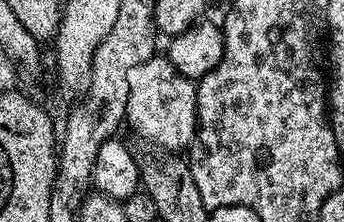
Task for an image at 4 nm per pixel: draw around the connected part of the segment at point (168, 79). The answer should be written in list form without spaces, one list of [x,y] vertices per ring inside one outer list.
[[[157,55],[146,59],[146,63],[141,65],[135,65],[132,68],[132,73],[130,74],[130,99],[128,100],[128,116],[126,118],[127,124],[130,126],[132,124],[132,129],[141,137],[144,141],[149,141],[149,146],[155,147],[160,151],[184,151],[191,146],[192,142],[196,139],[196,85],[194,84],[193,78],[191,76],[185,75],[177,71],[174,67],[174,63],[169,61],[167,56]]]

